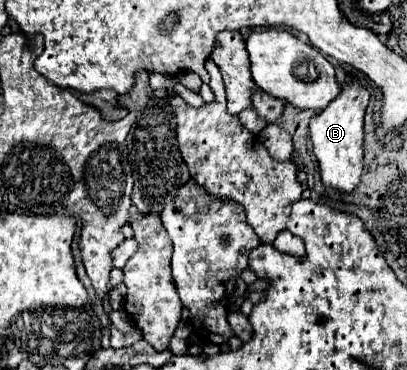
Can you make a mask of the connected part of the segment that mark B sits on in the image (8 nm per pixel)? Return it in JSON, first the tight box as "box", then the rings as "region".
{"box":[310,82,368,192],"region":[[[356,82],[342,84],[342,92],[310,120],[310,138],[314,144],[314,154],[320,162],[320,174],[326,186],[338,188],[342,192],[352,192],[360,182],[362,160],[364,160],[364,112],[368,106],[368,90]]]}

